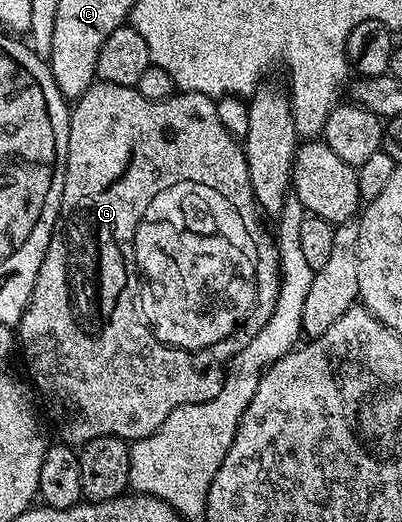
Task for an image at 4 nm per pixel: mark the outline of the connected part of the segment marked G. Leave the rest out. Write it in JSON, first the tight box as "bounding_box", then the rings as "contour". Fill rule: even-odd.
{"bounding_box":[16,82,282,446],"contour":[[[95,82],[91,84],[89,90],[83,96],[79,96],[77,100],[73,101],[70,110],[70,129],[68,130],[68,158],[66,159],[66,173],[64,174],[64,194],[62,195],[62,205],[58,211],[58,223],[54,226],[54,234],[48,242],[48,250],[40,262],[40,270],[36,274],[36,286],[30,295],[30,307],[22,316],[21,322],[16,325],[16,340],[20,345],[20,356],[22,352],[23,358],[26,359],[26,368],[30,371],[30,376],[34,379],[34,384],[38,387],[43,402],[46,403],[46,412],[54,419],[54,428],[58,431],[57,439],[59,441],[71,446],[81,446],[89,440],[95,440],[101,436],[119,436],[120,439],[127,442],[143,440],[145,436],[152,435],[164,423],[168,414],[172,414],[172,410],[176,410],[185,404],[208,402],[212,398],[216,398],[216,394],[220,394],[220,390],[224,386],[224,382],[218,382],[218,378],[220,378],[218,368],[220,366],[208,366],[208,370],[206,370],[206,364],[214,364],[214,362],[224,364],[224,358],[228,358],[228,354],[234,356],[240,354],[240,350],[244,350],[244,346],[248,346],[248,342],[252,342],[252,338],[256,338],[256,334],[260,334],[260,326],[264,326],[268,322],[268,318],[272,318],[272,310],[276,310],[278,288],[282,282],[282,268],[275,237],[271,233],[270,236],[266,233],[266,228],[262,225],[261,219],[263,220],[263,217],[260,215],[258,203],[254,201],[254,195],[252,194],[252,182],[248,178],[248,162],[246,161],[243,145],[235,140],[234,135],[228,130],[224,130],[224,122],[220,122],[220,118],[216,114],[216,103],[211,97],[195,92],[179,91],[163,100],[149,100],[138,92],[137,87],[129,88],[128,86]],[[180,178],[198,180],[198,186],[214,188],[212,192],[216,192],[218,196],[222,196],[226,200],[226,204],[230,206],[230,210],[236,216],[236,222],[240,222],[242,240],[246,244],[250,244],[252,268],[254,268],[256,282],[258,282],[258,290],[256,290],[256,298],[254,298],[254,306],[252,306],[254,310],[252,310],[252,316],[248,318],[248,322],[244,326],[244,332],[240,332],[238,338],[230,338],[230,344],[224,342],[222,346],[214,348],[208,356],[200,356],[198,362],[192,362],[192,364],[190,364],[188,356],[184,356],[180,352],[174,352],[174,354],[170,352],[172,348],[190,350],[188,346],[162,342],[152,332],[152,328],[144,328],[132,316],[130,294],[126,294],[126,292],[122,294],[116,280],[112,280],[112,284],[108,286],[108,278],[124,278],[126,280],[126,272],[124,272],[124,266],[122,266],[124,260],[122,260],[120,254],[122,254],[124,248],[128,250],[132,228],[134,228],[136,220],[142,220],[142,210],[148,210],[148,202],[152,202],[152,196],[158,190],[162,190],[164,186],[168,186],[168,184],[172,184],[174,180],[180,180]]]}

